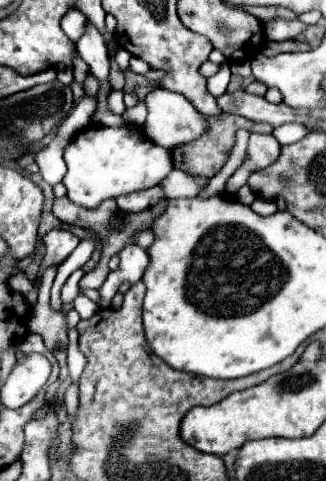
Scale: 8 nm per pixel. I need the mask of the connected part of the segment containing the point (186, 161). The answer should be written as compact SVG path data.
M221 113L219 117L207 117L203 115L207 121L207 133L195 141L189 141L187 145L179 145L175 149L171 149L171 159L173 159L173 167L193 175L193 177L201 177L201 179L211 179L213 175L217 175L221 171L221 167L225 165L233 145L235 145L235 133L239 129L247 129L247 131L259 131L259 133L271 133L273 127L265 125L265 123L255 123L251 119L245 117L237 117L237 115L227 115Z

